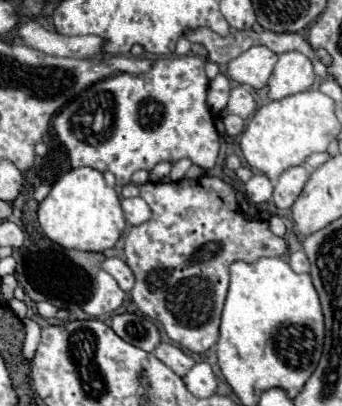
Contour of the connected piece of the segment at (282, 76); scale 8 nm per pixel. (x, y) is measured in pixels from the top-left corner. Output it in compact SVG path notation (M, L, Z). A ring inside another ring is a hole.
M282 53L272 69L268 87L270 99L284 99L288 95L306 91L316 79L312 61L302 53Z

